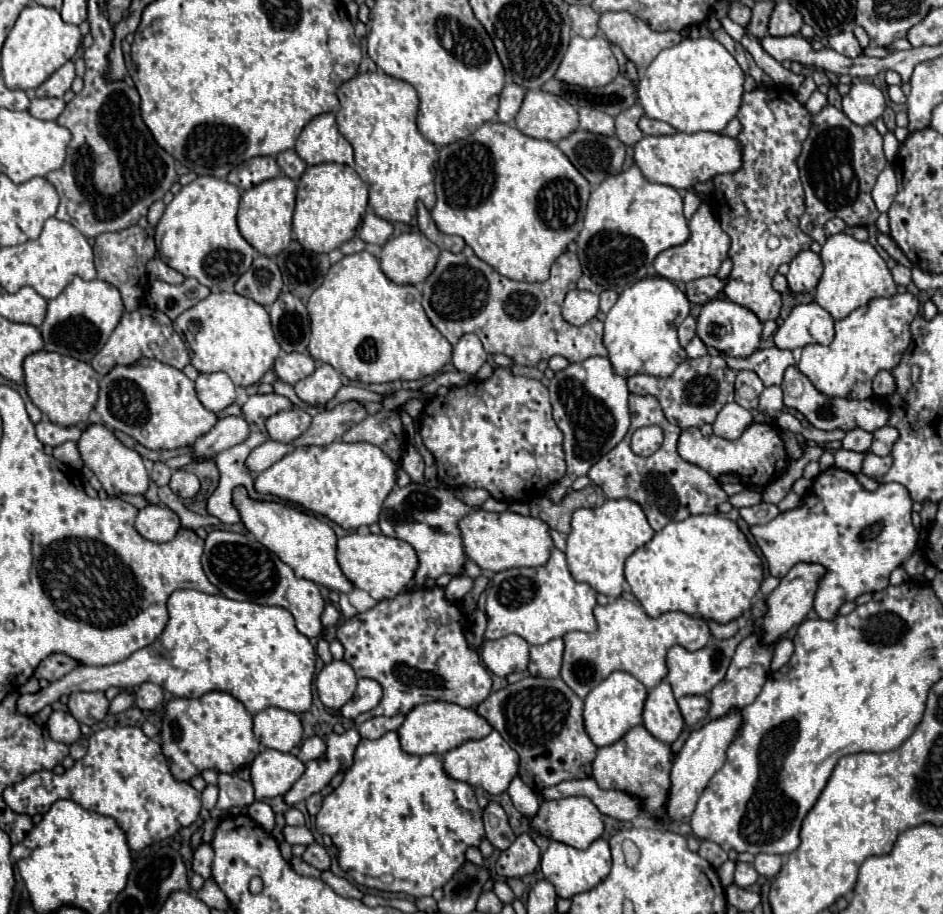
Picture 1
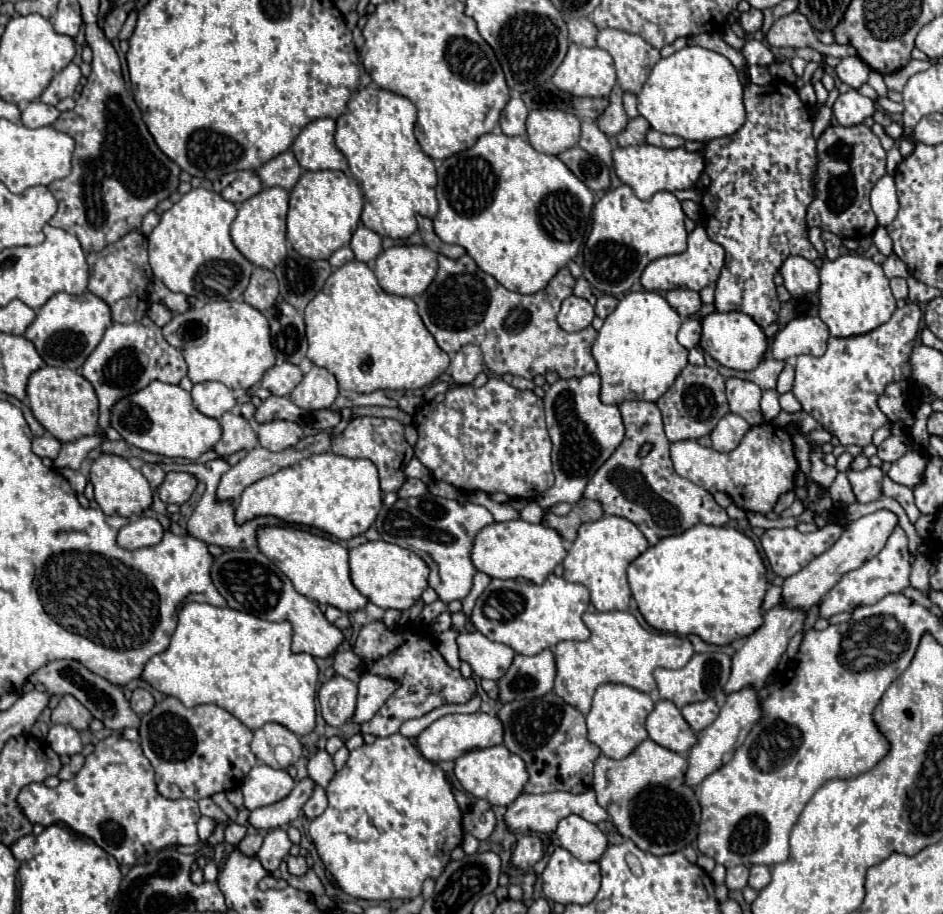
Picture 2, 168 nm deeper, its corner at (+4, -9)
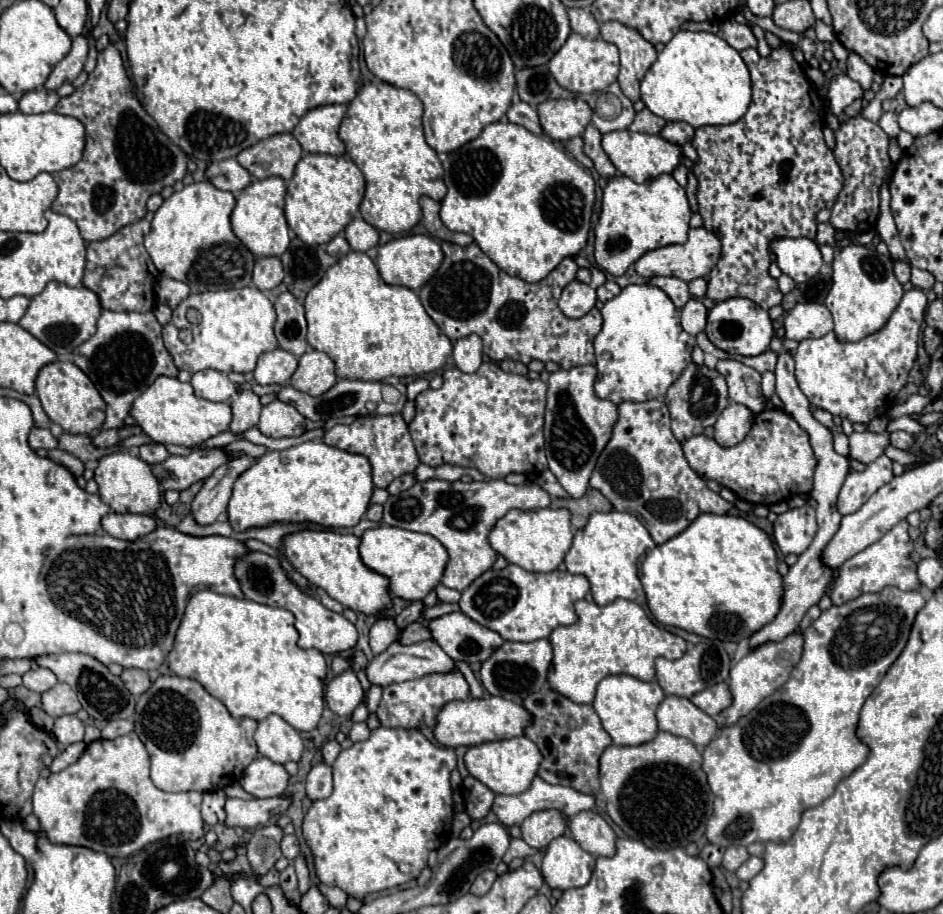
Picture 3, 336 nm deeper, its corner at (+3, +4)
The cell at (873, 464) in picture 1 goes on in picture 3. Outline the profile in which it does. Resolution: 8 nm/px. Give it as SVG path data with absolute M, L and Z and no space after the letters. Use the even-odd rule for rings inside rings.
M882 455L876 461L868 463L864 471L850 471L840 497L838 497L838 511L844 513L854 513L856 509L860 509L860 505L864 505L864 501L878 491L882 485L892 481L892 461Z

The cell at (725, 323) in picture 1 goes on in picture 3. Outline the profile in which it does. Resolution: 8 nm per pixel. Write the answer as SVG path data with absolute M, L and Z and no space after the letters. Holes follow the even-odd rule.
M734 297L716 303L708 311L708 325L706 325L708 339L722 351L730 355L760 355L768 349L770 339L774 337L774 325L768 317L768 311L760 309L754 301L744 297Z

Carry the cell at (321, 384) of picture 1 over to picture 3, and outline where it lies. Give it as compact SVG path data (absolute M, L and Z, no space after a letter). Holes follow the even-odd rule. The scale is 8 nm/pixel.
M308 349L300 357L298 369L290 379L290 385L294 389L314 397L326 393L334 383L336 383L334 361L326 353L314 351L314 349Z

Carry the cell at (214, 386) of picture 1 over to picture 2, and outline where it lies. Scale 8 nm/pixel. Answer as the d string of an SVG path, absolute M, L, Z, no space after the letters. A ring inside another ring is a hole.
M201 382L191 390L195 408L211 418L221 418L225 412L235 408L233 392L221 382Z

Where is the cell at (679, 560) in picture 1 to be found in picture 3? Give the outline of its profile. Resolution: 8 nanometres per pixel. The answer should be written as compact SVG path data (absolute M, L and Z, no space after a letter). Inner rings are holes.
M702 513L680 535L646 551L640 561L640 583L646 591L648 607L658 623L680 627L708 639L738 643L770 623L780 609L782 577L776 563L778 559L772 541L754 523L734 515Z

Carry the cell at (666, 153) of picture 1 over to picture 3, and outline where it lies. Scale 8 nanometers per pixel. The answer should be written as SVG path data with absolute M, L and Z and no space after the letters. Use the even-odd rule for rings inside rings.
M612 131L602 137L602 147L608 153L614 167L630 177L636 183L644 183L648 179L654 179L662 173L672 173L682 159L682 147L676 143L670 143L662 139L660 135L648 135L648 133L630 133L630 131Z

